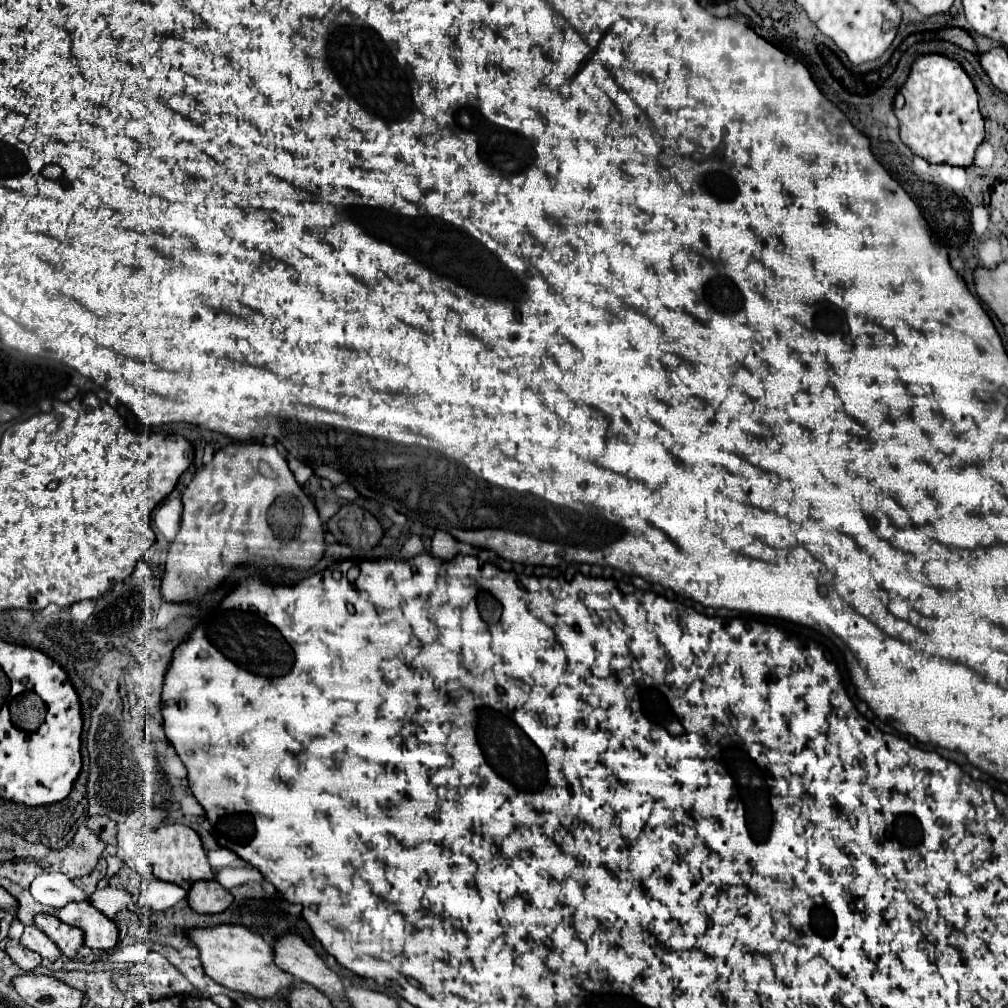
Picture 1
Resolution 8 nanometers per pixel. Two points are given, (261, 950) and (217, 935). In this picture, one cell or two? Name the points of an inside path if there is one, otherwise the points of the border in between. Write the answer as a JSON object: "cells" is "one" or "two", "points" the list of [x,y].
{"cells":"one","points":[[262,948],[244,943]]}

